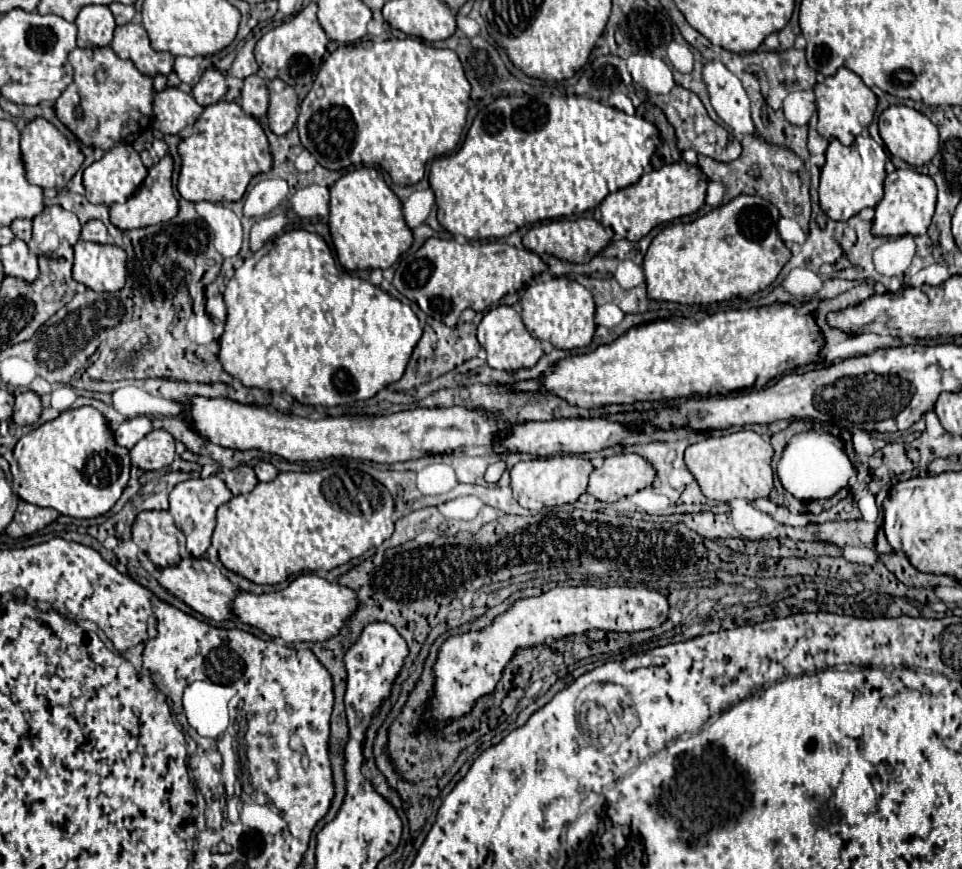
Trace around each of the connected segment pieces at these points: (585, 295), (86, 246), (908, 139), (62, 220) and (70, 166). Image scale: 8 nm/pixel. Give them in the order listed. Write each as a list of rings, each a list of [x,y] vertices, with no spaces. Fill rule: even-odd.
[[[568,277],[536,281],[524,289],[520,303],[522,303],[522,321],[532,337],[540,341],[550,341],[554,347],[560,349],[578,349],[590,345],[596,329],[594,321],[596,305],[592,293],[580,283]]]
[[[78,241],[74,245],[74,281],[90,287],[92,291],[120,291],[126,281],[126,253],[118,245],[100,245],[90,241]]]
[[[890,105],[888,109],[882,111],[878,125],[880,125],[880,137],[884,139],[884,145],[890,151],[890,155],[900,157],[902,161],[906,161],[914,167],[926,165],[938,151],[936,125],[926,115],[918,113],[916,109],[910,109],[906,105]]]
[[[58,205],[46,207],[38,217],[34,217],[34,233],[30,239],[30,251],[36,255],[68,257],[70,247],[80,239],[82,223],[76,213],[66,211]],[[62,241],[70,247],[64,247]]]
[[[42,117],[32,119],[24,127],[22,139],[20,139],[20,149],[22,149],[22,157],[24,157],[24,165],[26,165],[26,179],[32,185],[38,185],[42,189],[62,189],[66,185],[66,181],[70,181],[84,163],[84,155],[78,147],[78,143],[70,141],[62,131],[58,131],[50,121],[46,121]]]

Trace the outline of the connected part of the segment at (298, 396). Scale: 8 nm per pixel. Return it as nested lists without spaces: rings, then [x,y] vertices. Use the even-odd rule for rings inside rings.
[[[286,231],[244,259],[224,289],[228,319],[220,337],[222,367],[246,387],[286,393],[302,405],[336,407],[374,397],[386,385],[400,381],[406,363],[422,337],[416,313],[366,279],[352,277],[334,259],[318,233]]]

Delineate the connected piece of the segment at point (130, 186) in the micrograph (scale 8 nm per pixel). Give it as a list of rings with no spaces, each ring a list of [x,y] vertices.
[[[120,143],[106,151],[106,155],[100,161],[94,161],[90,167],[84,169],[84,187],[86,187],[86,199],[90,203],[100,203],[100,205],[114,205],[114,203],[124,203],[146,179],[148,169],[144,167],[140,153],[130,145],[130,143]]]

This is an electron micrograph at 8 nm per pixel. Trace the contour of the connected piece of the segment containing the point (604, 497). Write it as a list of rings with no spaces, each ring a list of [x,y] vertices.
[[[620,453],[606,457],[602,467],[596,467],[590,475],[588,493],[598,501],[614,503],[622,497],[634,495],[646,487],[652,487],[656,469],[636,453]]]

